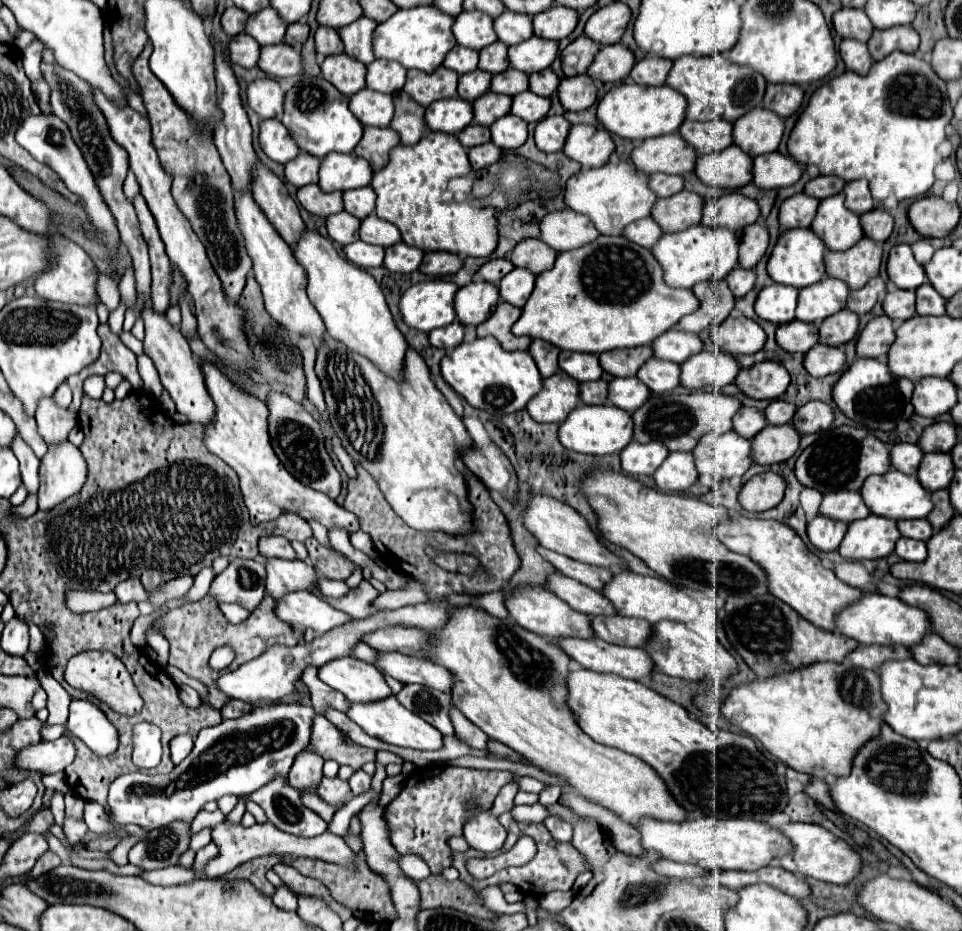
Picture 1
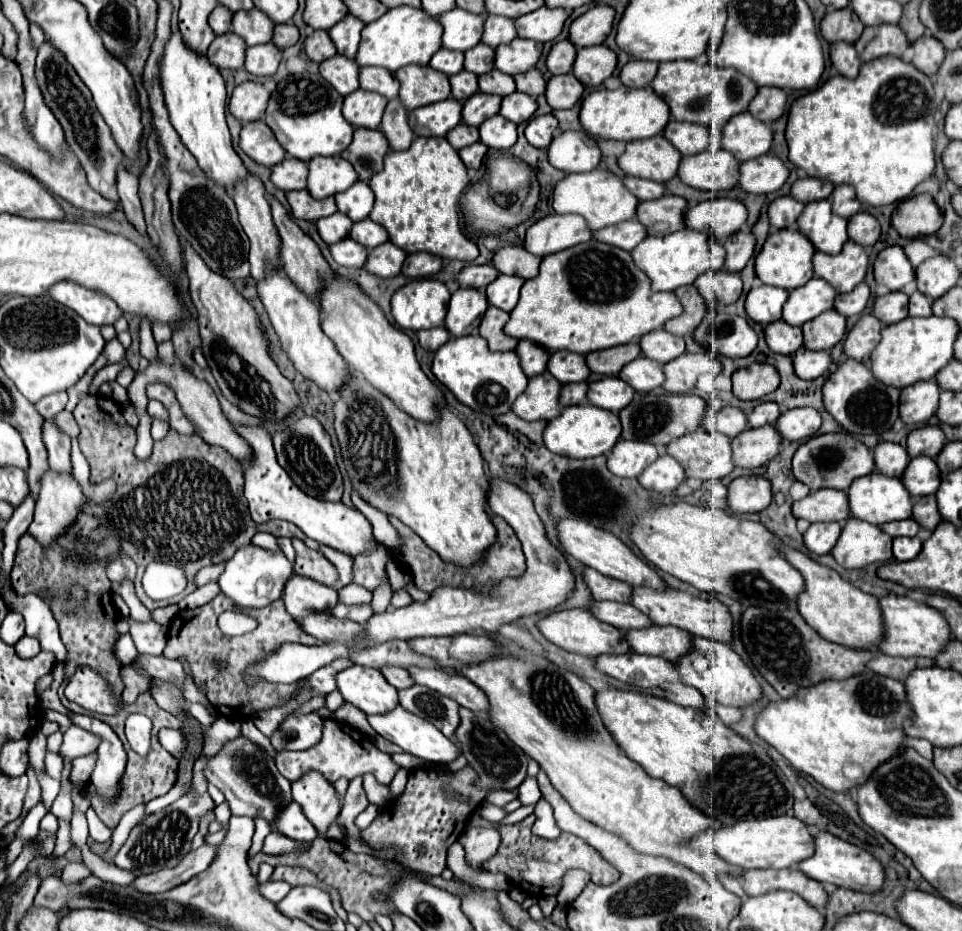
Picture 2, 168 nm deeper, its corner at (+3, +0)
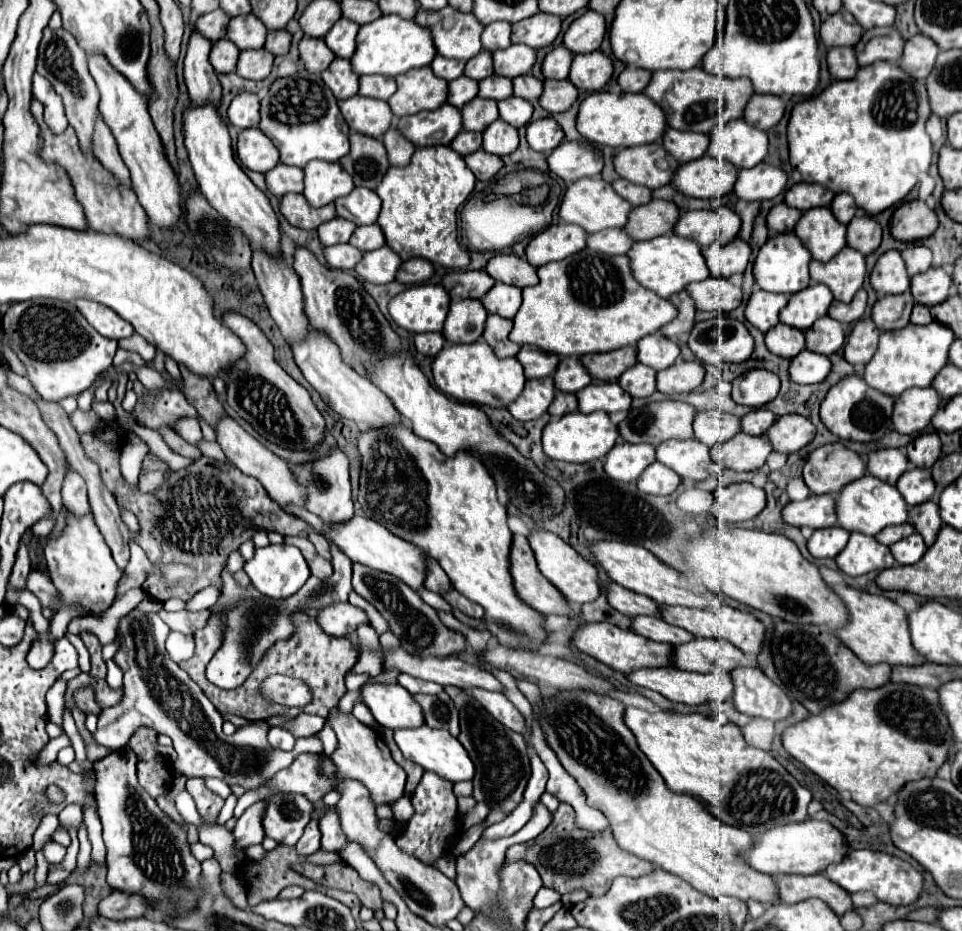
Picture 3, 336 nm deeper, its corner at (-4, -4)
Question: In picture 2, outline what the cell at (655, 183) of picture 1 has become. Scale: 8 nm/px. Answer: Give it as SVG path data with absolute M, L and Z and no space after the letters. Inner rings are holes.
M625 176L623 178L623 184L625 188L637 196L637 200L653 200L653 198L659 198L663 196L663 184L659 182L653 182L653 180L643 180L643 178L635 178L635 176Z

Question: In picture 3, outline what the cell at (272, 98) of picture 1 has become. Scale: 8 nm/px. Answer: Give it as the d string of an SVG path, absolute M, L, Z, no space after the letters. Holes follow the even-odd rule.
M254 92L238 94L228 108L228 120L238 130L258 126L258 116L260 116L260 98Z

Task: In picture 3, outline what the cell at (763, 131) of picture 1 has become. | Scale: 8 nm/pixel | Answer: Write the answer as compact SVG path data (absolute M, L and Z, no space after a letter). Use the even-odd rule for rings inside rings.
M742 118L730 120L730 124L724 126L724 134L718 146L714 146L712 138L708 152L716 158L736 164L738 168L754 168L768 154L768 136L760 128L746 124Z

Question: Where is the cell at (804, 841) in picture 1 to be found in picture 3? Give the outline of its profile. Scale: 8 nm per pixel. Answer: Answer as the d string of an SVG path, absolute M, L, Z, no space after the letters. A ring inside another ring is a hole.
M850 850L842 862L830 864L824 874L842 886L846 892L872 892L880 902L888 904L912 904L922 888L922 874L908 862L874 850Z

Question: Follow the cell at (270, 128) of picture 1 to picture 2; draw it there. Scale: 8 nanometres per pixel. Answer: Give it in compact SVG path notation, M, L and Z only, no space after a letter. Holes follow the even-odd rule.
M263 120L249 122L241 128L239 134L239 148L257 164L261 166L275 166L285 158L283 148L279 148L279 142L275 136L271 136L271 128L263 124Z

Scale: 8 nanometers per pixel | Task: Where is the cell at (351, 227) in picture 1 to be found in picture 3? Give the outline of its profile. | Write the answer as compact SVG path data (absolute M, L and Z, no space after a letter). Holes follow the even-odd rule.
M336 216L334 220L324 222L318 228L318 236L320 236L320 242L324 246L334 246L334 244L340 244L340 242L348 242L352 232L354 232L354 228L356 226L350 220L344 220L344 218Z

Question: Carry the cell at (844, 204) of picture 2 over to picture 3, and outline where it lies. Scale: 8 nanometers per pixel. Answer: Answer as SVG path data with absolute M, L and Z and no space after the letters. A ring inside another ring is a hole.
M848 192L836 194L830 204L830 210L842 224L848 224L858 214L858 206L854 204L854 198Z

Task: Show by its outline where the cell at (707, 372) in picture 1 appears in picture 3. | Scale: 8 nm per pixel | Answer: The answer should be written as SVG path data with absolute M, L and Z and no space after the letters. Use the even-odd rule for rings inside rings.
M678 360L666 370L660 370L656 376L656 388L662 394L678 396L696 390L706 376L706 368L700 362L686 362Z

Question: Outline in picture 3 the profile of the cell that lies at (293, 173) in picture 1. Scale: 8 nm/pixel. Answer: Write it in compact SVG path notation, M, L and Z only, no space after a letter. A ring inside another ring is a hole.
M278 164L270 172L266 172L266 186L278 198L282 198L288 192L302 192L304 190L304 170L290 168L288 164Z

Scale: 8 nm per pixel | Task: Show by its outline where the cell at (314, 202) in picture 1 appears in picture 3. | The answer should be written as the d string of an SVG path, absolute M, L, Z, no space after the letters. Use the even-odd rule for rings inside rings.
M286 194L286 196L282 196L280 212L286 216L286 220L292 226L304 228L304 230L314 230L320 224L336 218L334 204L326 204L322 208L312 208L306 202L304 194Z

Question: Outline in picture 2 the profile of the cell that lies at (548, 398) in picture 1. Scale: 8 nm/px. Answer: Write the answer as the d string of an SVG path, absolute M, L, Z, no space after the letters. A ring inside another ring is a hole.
M549 372L533 376L511 410L523 420L553 420L559 416L559 388L561 384Z

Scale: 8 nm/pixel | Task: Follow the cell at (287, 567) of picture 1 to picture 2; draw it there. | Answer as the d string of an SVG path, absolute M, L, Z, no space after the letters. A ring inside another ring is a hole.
M293 574L285 586L283 602L287 612L299 622L311 612L331 612L337 604L335 588L327 588L323 584L315 584L315 580L307 580L305 576Z

